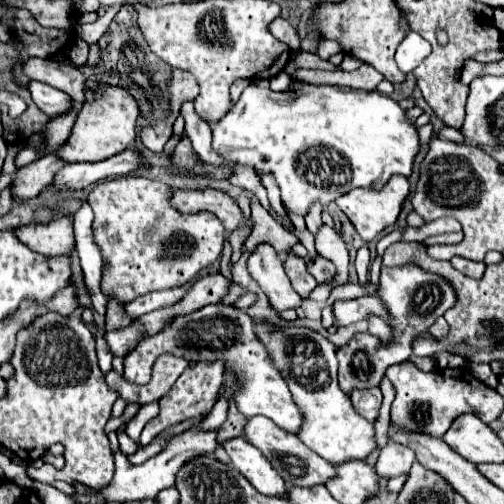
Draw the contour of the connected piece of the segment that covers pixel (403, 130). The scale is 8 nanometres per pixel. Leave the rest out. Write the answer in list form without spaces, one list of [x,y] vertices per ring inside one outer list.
[[[250,84],[248,88],[244,88],[234,108],[214,124],[214,150],[218,150],[228,164],[246,164],[260,174],[268,172],[276,176],[286,208],[294,214],[304,216],[314,200],[320,200],[322,206],[328,206],[338,196],[354,188],[382,190],[394,174],[408,178],[412,174],[414,158],[420,150],[420,140],[418,128],[408,120],[404,108],[396,100],[377,90],[368,92],[346,86],[298,84],[296,92],[292,94],[272,92],[268,88]]]

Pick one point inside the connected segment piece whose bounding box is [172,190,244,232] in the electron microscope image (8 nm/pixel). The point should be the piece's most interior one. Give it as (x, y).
(226, 209)

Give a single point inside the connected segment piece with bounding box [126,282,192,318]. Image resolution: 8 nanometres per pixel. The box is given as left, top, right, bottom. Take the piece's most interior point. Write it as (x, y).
(154, 300)

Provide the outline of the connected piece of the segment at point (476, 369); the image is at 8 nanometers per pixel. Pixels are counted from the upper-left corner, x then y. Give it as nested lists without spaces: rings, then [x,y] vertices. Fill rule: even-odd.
[[[470,364],[470,370],[472,370],[472,374],[474,374],[478,380],[482,380],[484,384],[488,384],[490,388],[496,388],[498,378],[496,378],[496,374],[490,370],[488,364]]]

